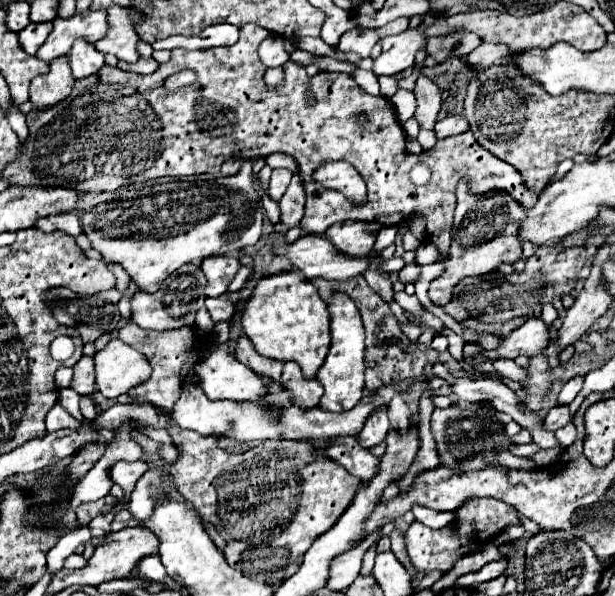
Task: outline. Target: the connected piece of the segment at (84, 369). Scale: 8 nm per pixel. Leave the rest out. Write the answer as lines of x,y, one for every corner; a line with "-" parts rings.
83,355
83,357
75,363
73,371
75,371
75,375
73,375
71,387
73,387
79,395
91,395
91,393
95,391
95,385
93,385
93,381
95,381
93,359
87,357
87,355

